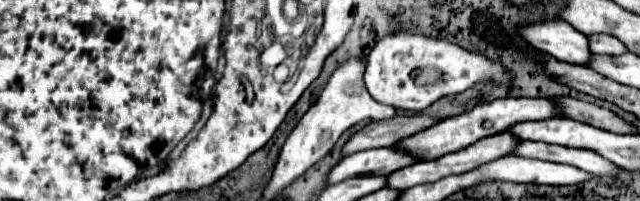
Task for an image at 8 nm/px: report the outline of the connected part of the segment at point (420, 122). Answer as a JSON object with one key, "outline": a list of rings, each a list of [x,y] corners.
{"outline":[[[415,115],[415,117],[391,117],[381,121],[371,121],[363,129],[351,135],[351,139],[343,145],[341,155],[351,155],[357,151],[373,149],[373,147],[391,147],[399,139],[413,135],[415,131],[423,131],[437,123],[439,119],[427,117],[427,115]]]}

